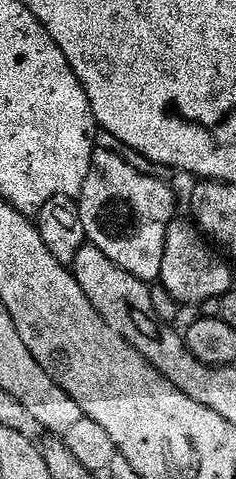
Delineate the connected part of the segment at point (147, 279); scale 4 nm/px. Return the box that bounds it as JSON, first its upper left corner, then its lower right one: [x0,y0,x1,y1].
[85,149,176,285]

